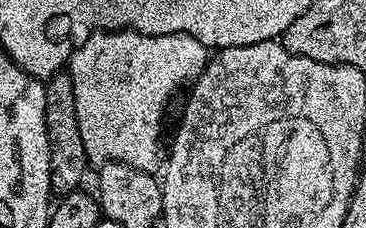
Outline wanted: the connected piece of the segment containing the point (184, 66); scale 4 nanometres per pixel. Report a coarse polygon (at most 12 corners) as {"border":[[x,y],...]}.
{"border":[[90,34],[68,63],[87,159],[157,171],[208,47]]}

